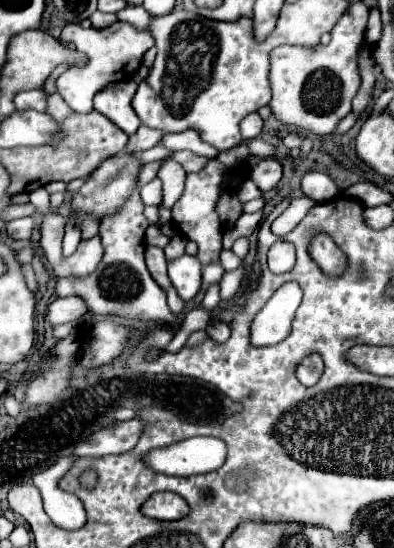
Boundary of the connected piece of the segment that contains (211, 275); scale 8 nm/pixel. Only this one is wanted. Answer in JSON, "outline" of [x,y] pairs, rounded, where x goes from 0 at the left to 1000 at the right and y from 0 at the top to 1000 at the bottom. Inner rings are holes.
{"outline":[[[551,474],[551,478],[536,478],[536,482],[525,482],[520,489],[515,489],[515,522],[510,522],[510,533],[495,540],[495,547],[500,551],[510,551],[515,547],[515,540],[520,540],[520,529],[525,529],[525,522],[530,518],[541,518],[541,515],[556,515],[561,511],[561,504],[566,504],[566,485],[561,485],[561,478]]]}

